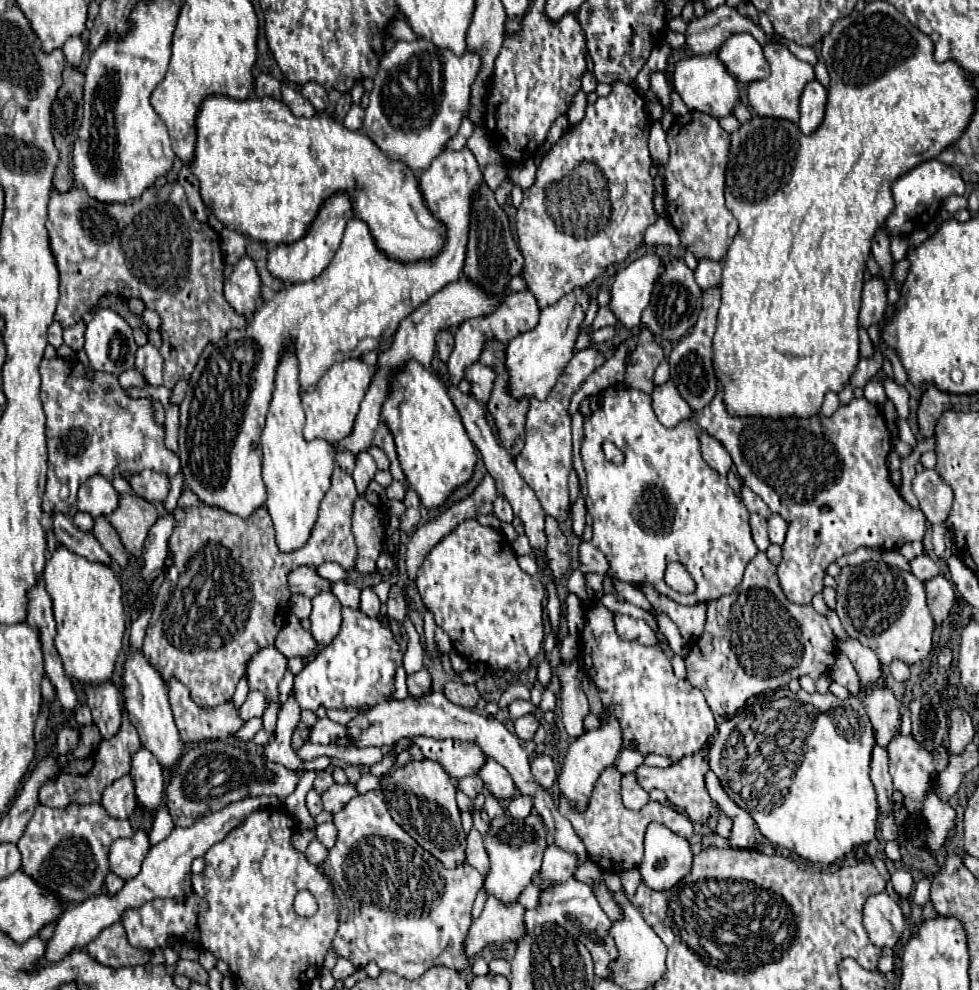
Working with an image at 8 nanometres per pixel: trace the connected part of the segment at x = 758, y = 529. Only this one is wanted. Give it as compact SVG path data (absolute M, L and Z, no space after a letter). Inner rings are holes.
M753 513L751 519L749 519L749 523L751 523L751 533L753 533L753 541L755 541L755 545L759 547L759 551L767 551L767 547L769 547L767 519L763 519L763 517L759 517L757 513Z

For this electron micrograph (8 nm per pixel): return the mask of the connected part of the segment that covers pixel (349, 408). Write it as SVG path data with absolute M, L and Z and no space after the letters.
M347 359L347 361L335 363L323 375L323 379L315 387L315 391L301 395L303 409L305 409L305 415L307 415L303 437L307 441L323 439L331 447L339 445L345 437L349 437L351 431L353 431L353 425L355 425L355 417L359 413L359 405L361 405L361 401L363 401L363 397L365 397L365 393L369 389L371 377L373 377L371 367L367 367L359 359Z

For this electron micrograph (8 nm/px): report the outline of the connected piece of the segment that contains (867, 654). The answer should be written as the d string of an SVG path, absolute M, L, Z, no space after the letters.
M847 637L843 643L839 643L839 651L845 653L849 657L849 661L853 663L863 691L867 691L871 685L875 685L881 679L881 675L883 675L881 663L871 649L863 647L863 645L859 645L859 641Z

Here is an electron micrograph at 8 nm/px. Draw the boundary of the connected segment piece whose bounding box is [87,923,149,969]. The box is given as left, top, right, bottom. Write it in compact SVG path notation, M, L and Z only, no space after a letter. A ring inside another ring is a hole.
M113 923L105 927L89 945L87 953L97 961L109 967L127 967L127 965L145 965L149 961L149 953L143 949L135 949L129 945L125 937L125 929L121 923Z

